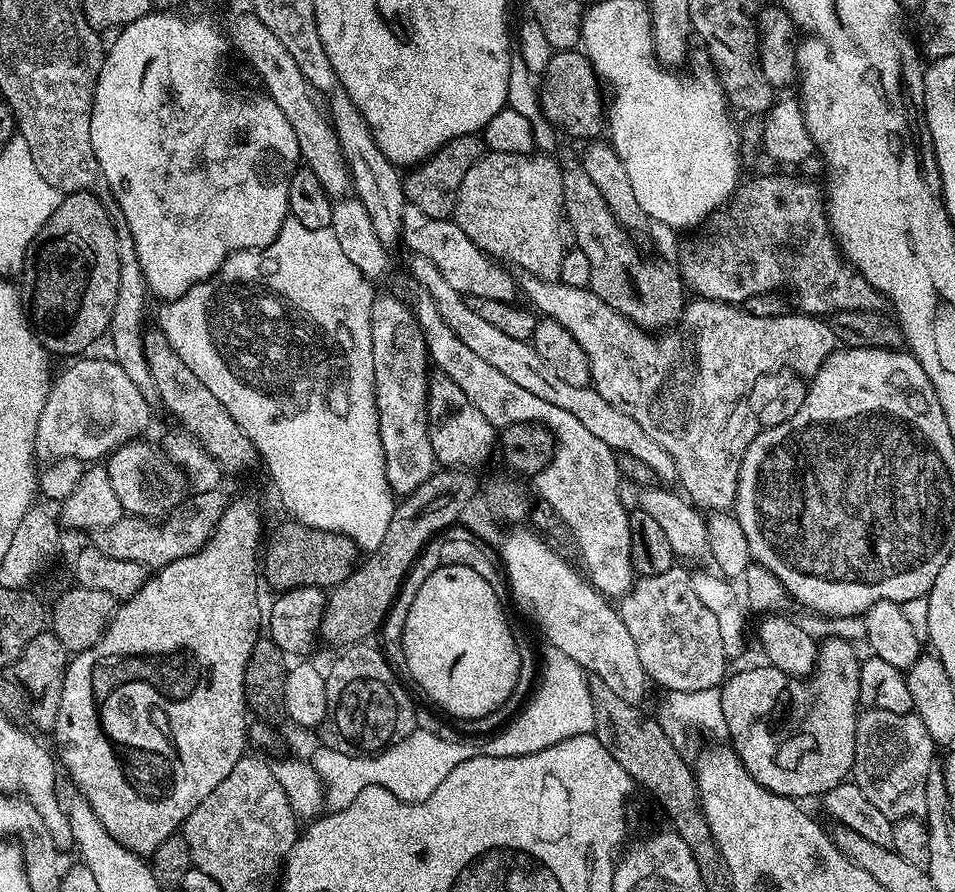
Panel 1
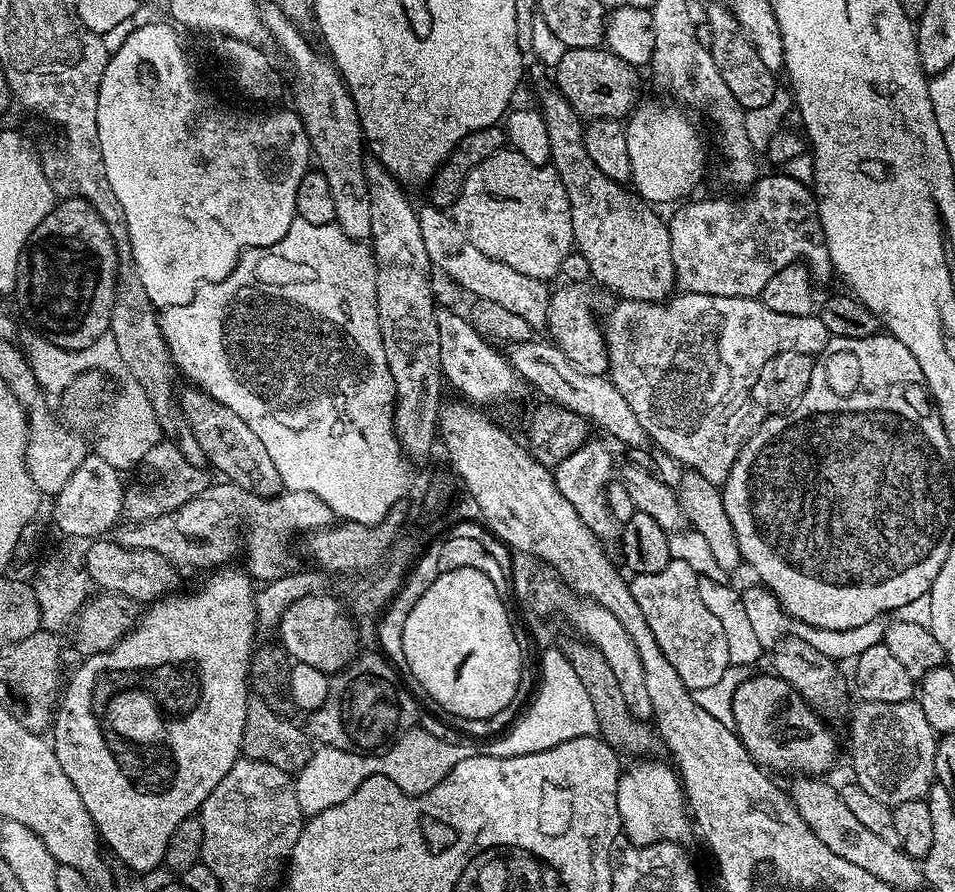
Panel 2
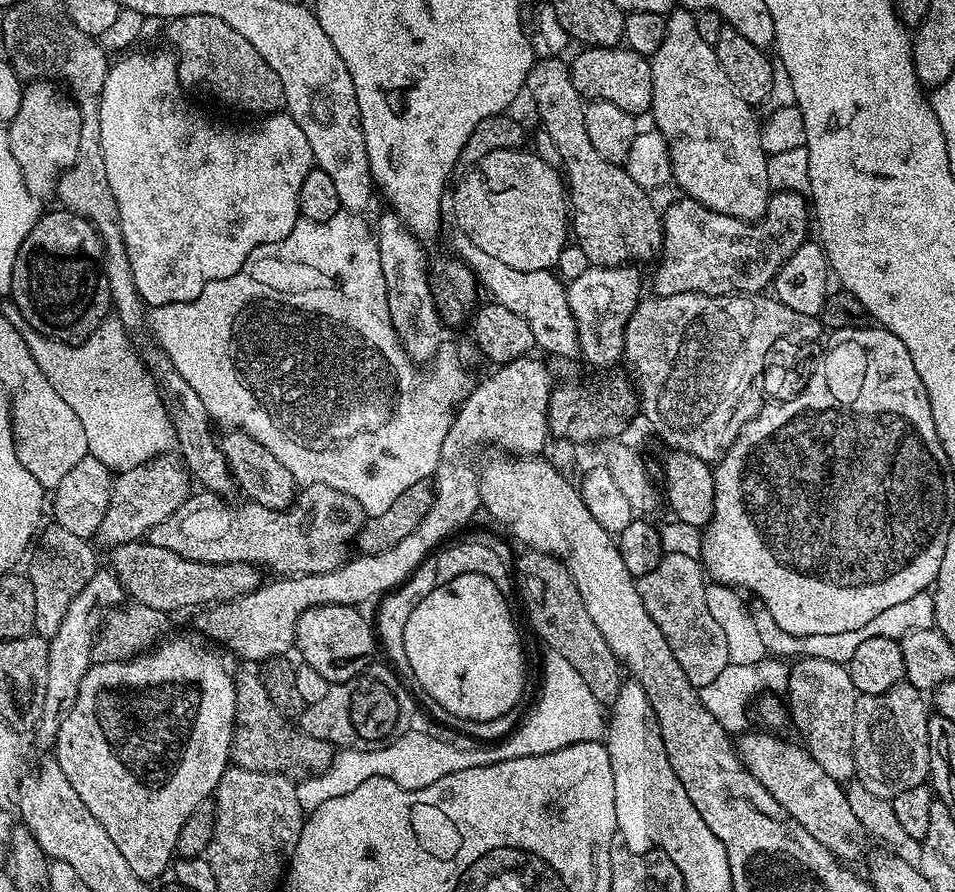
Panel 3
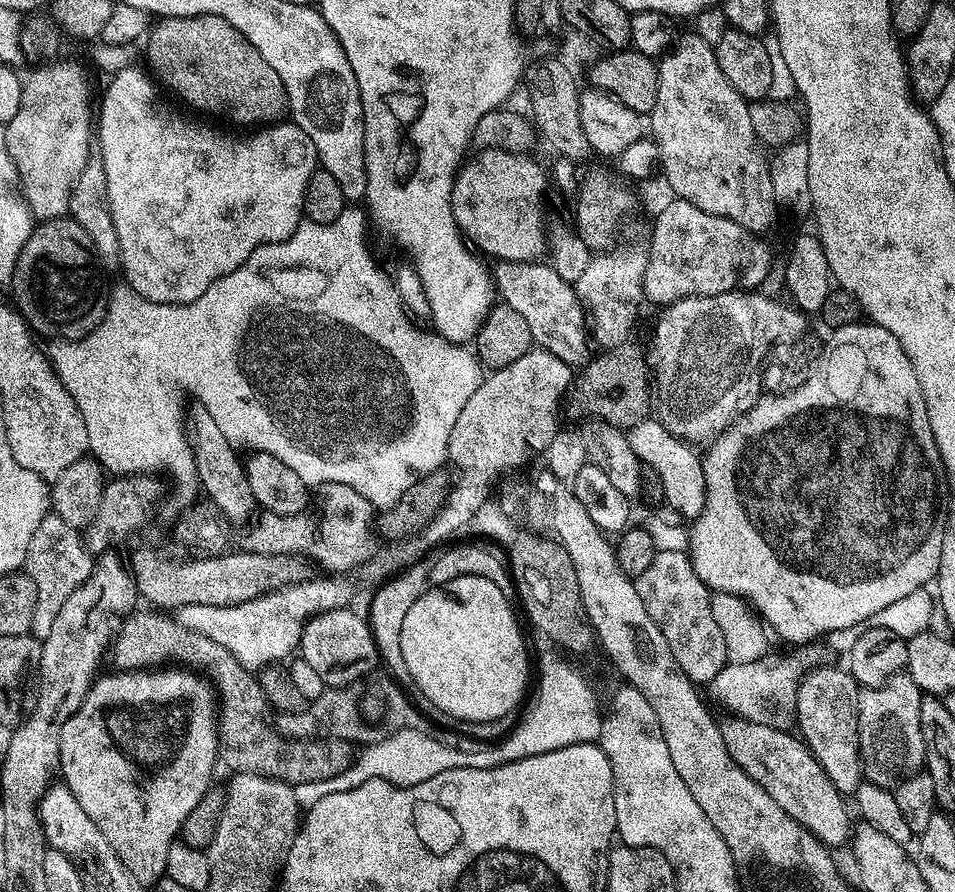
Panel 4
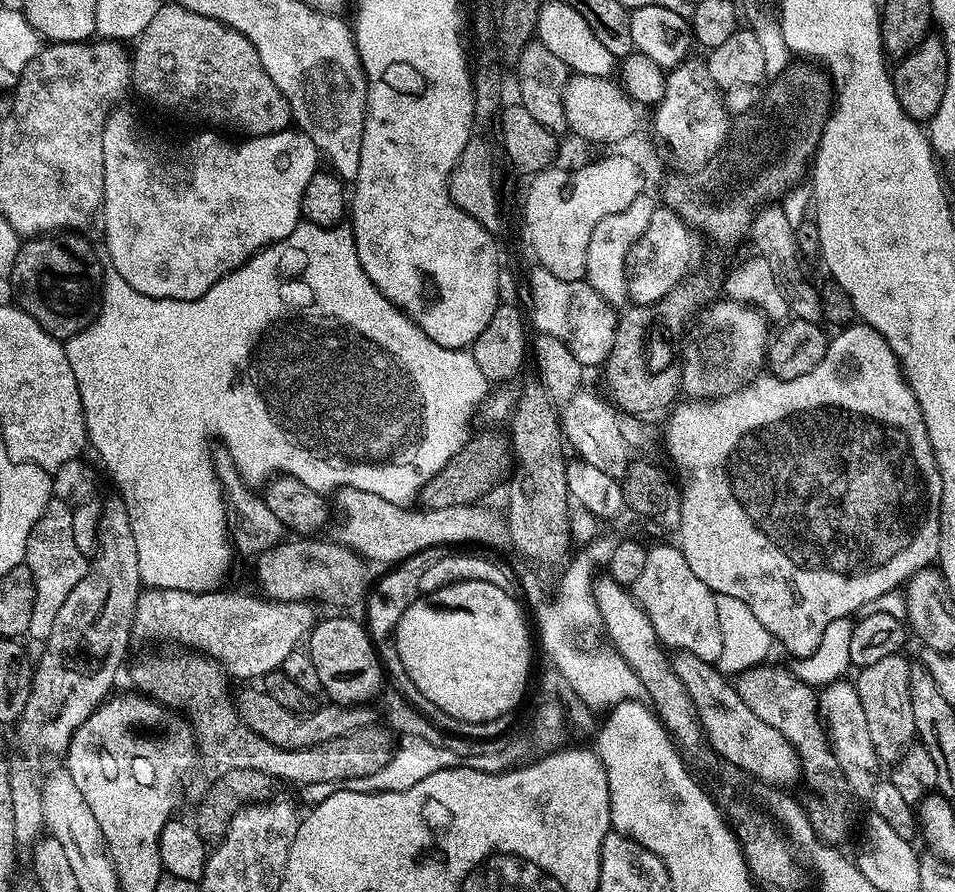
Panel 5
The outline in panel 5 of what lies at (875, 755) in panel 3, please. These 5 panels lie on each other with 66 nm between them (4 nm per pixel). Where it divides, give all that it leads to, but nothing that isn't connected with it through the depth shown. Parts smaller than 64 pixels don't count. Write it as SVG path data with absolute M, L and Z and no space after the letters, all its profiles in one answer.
M904 654L887 656L882 662L874 662L874 666L861 668L855 673L858 698L862 702L862 711L866 713L866 730L870 732L870 742L881 765L891 766L903 759L917 739L914 710L910 706L911 673L912 668Z

